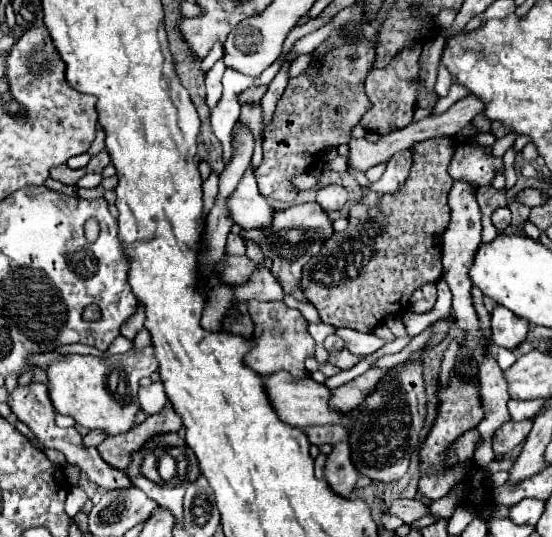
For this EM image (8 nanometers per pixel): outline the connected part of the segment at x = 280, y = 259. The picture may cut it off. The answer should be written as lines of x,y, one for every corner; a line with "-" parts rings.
314,201
314,203
302,203
302,205
292,205
284,211
276,211
276,217
268,229
250,229
242,231
242,239
256,239
262,253
266,257
272,257
272,275
284,285
284,293
294,297
296,301
308,303
302,289
302,267
316,255
320,253
320,241
328,239
334,233
332,219
326,215
326,211

